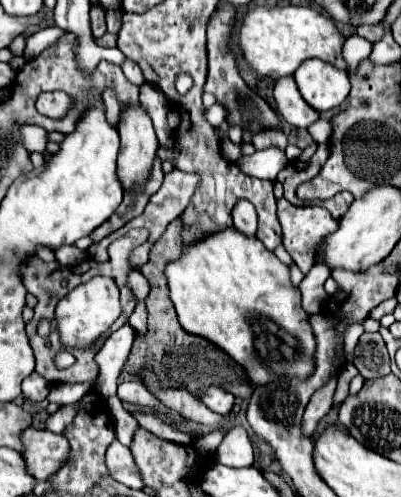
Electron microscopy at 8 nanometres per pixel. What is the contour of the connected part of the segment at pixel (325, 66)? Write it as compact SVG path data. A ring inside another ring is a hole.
M306 59L294 79L304 101L320 113L338 107L350 93L348 73L322 59Z

